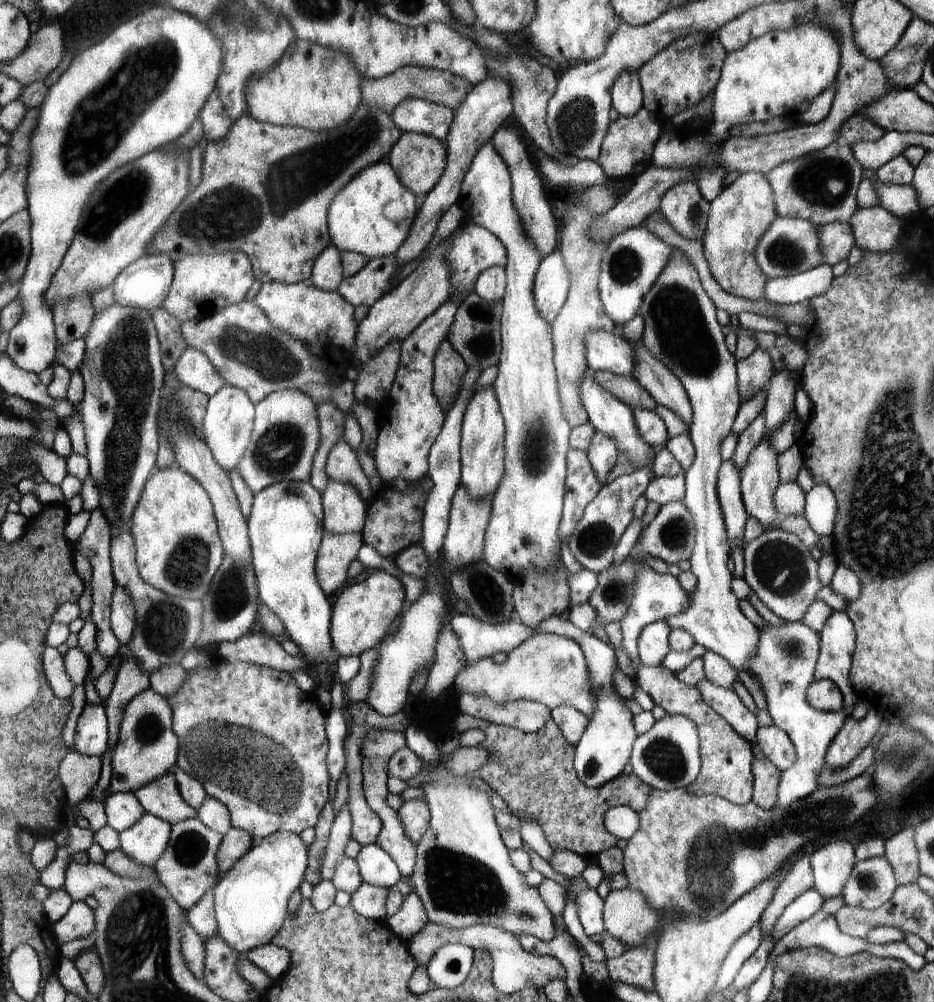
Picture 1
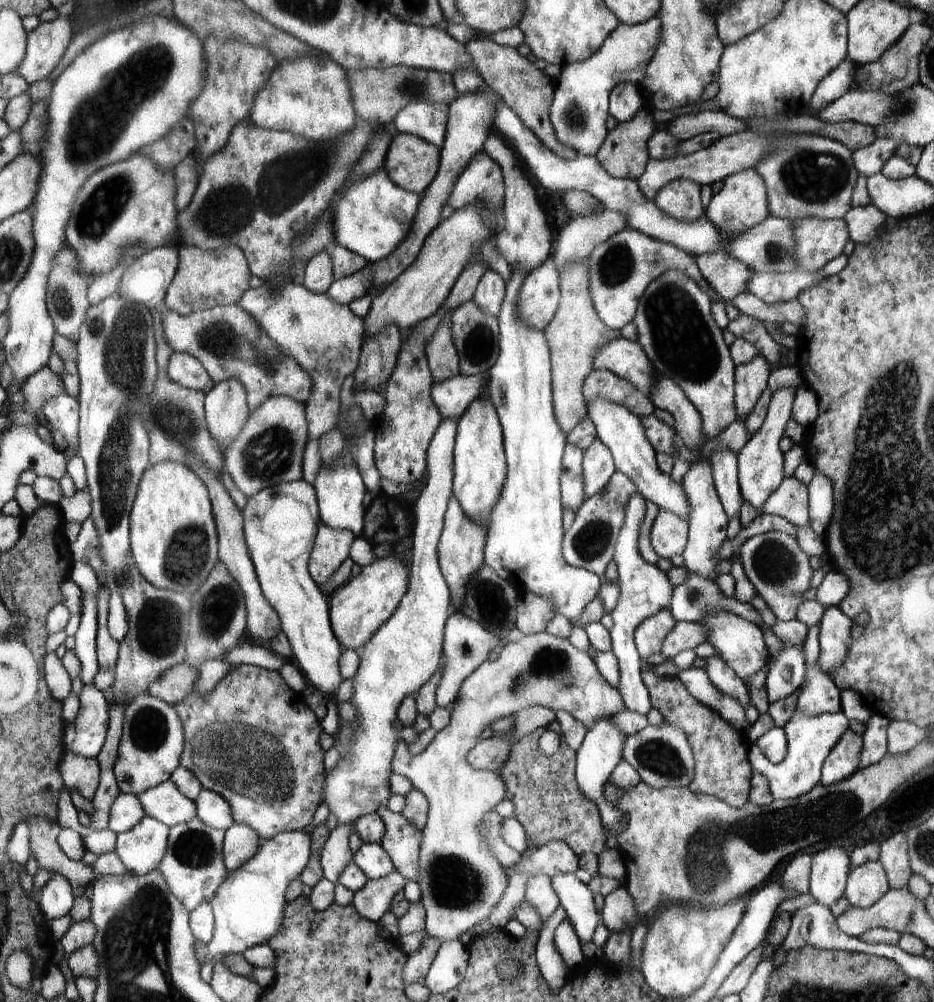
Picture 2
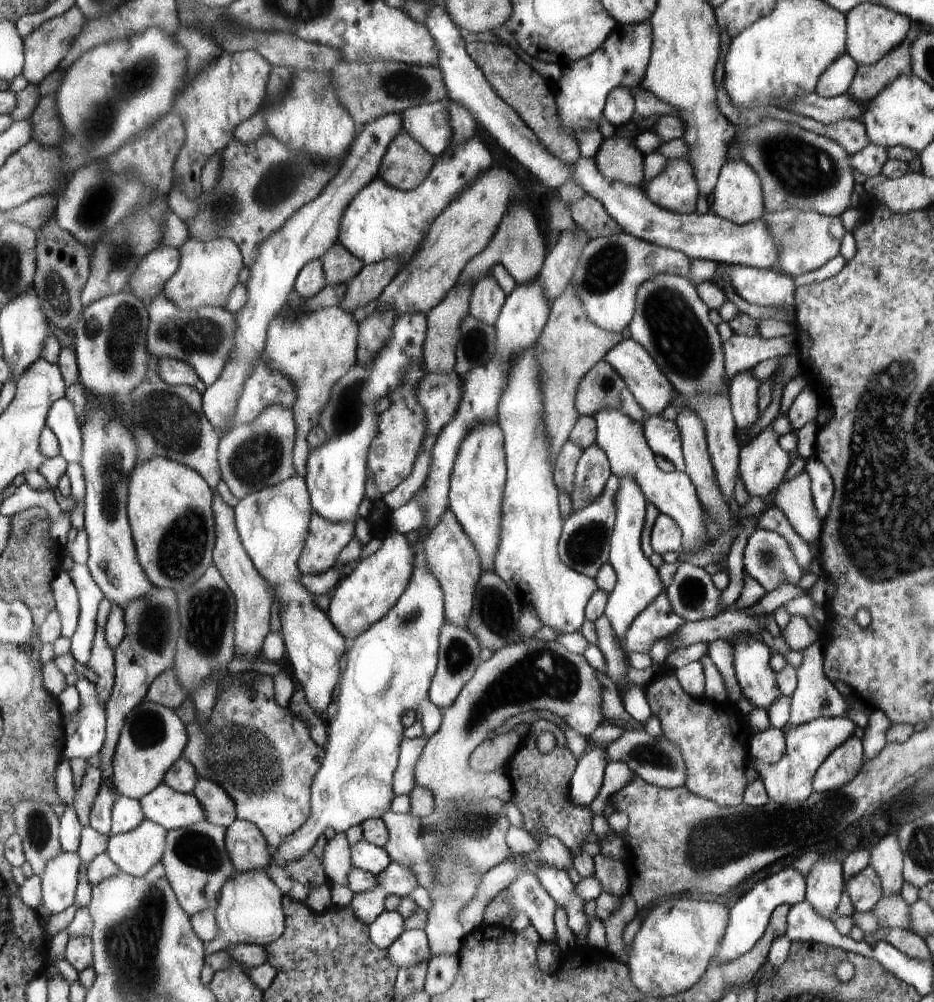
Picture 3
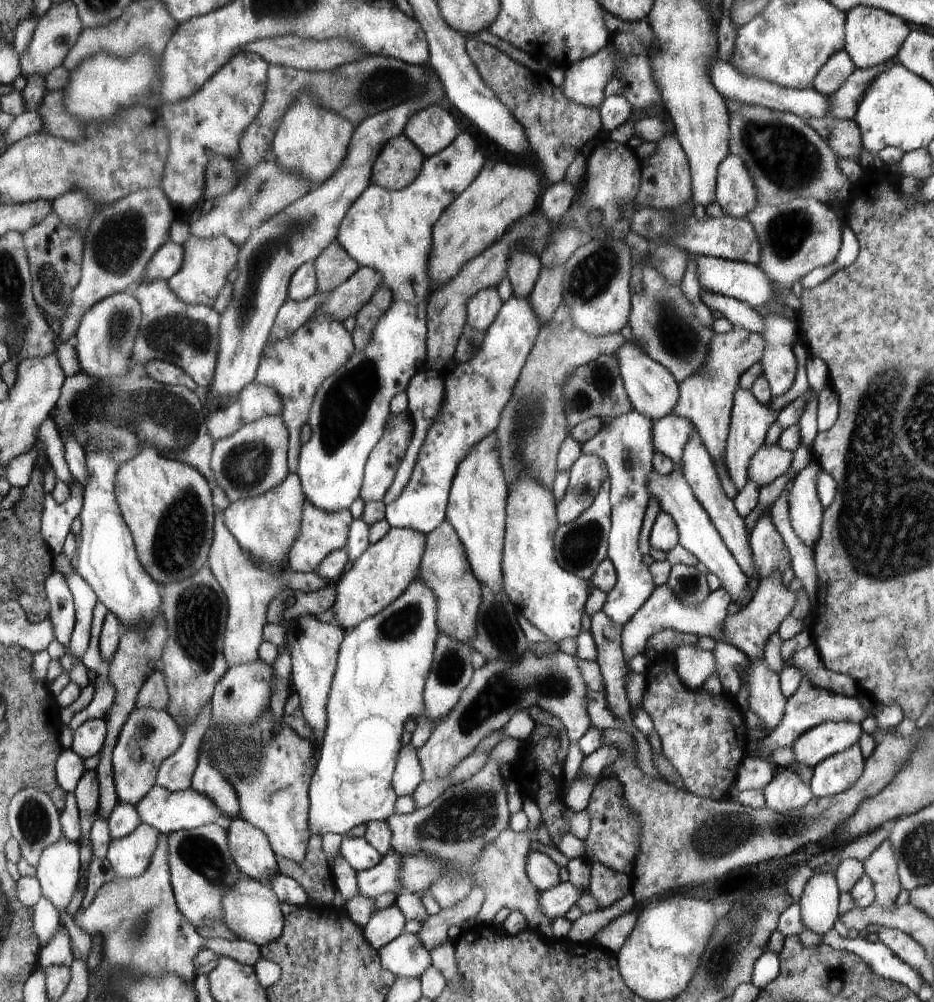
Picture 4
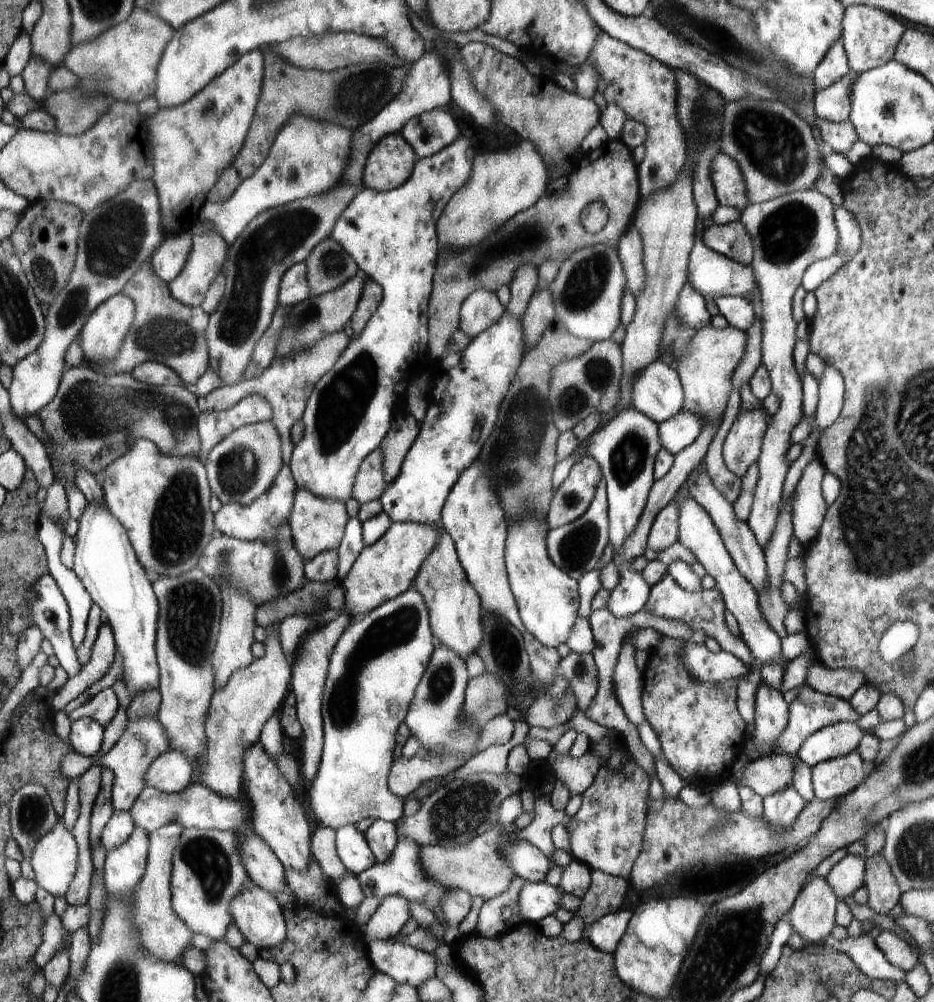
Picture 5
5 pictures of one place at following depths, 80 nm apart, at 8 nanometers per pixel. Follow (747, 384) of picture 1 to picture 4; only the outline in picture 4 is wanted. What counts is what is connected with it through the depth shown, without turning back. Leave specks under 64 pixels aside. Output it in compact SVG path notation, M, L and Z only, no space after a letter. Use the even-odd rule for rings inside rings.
M739 384L736 394L733 396L732 424L727 439L727 459L725 460L725 468L727 474L735 484L739 493L749 480L749 462L756 455L757 450L764 444L766 432L772 423L774 423L780 410L769 409L767 405L763 405L751 389L745 389Z

